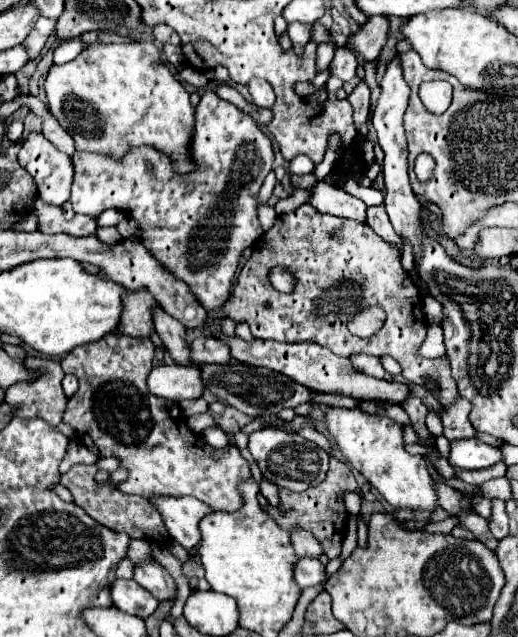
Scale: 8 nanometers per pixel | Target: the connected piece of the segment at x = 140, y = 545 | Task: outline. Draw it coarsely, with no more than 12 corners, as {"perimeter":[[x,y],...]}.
{"perimeter":[[130,540],[132,564],[150,560],[150,542]]}

